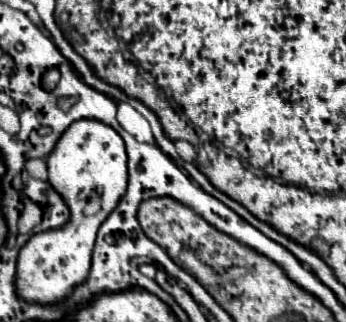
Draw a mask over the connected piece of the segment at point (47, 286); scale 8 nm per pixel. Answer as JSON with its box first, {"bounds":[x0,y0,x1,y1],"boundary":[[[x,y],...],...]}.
{"bounds":[16,119,128,305],"boundary":[[[80,119],[72,123],[58,139],[56,147],[48,155],[48,181],[50,185],[60,193],[64,203],[70,209],[70,221],[62,229],[52,229],[44,233],[36,233],[30,237],[30,241],[20,249],[18,255],[18,265],[16,265],[16,295],[18,299],[26,303],[38,303],[38,305],[54,305],[64,301],[66,297],[72,295],[74,287],[84,283],[88,273],[90,273],[90,263],[92,263],[92,247],[96,239],[96,231],[100,223],[116,209],[118,201],[126,193],[128,185],[128,171],[126,171],[126,149],[122,137],[108,127],[106,123],[100,123],[96,119]]]}

